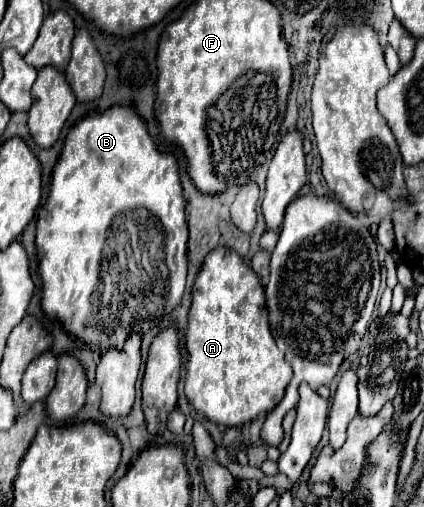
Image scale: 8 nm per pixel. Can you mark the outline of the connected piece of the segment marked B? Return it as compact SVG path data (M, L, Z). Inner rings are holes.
M116 104L112 108L106 108L104 112L94 112L84 116L76 126L70 128L64 140L64 150L54 166L48 200L42 212L38 214L38 224L36 224L36 250L40 260L38 272L42 278L42 310L50 318L58 318L72 336L80 338L84 344L92 344L98 354L106 352L108 344L116 344L116 348L122 348L124 340L132 332L140 332L140 334L146 332L180 304L184 284L186 284L186 240L188 240L186 200L184 200L182 184L178 176L178 162L176 158L166 158L164 154L158 152L144 120L138 116L134 108L124 108L122 104ZM112 294L114 294L114 306L110 306ZM108 332L116 332L116 336L108 340Z

